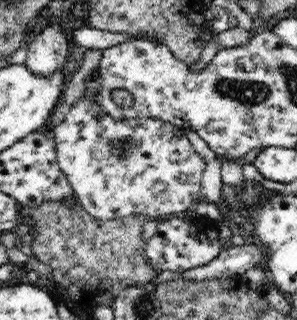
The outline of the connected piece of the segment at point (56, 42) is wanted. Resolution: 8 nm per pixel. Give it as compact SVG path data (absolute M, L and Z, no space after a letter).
M49 22L44 28L34 31L26 44L24 65L35 73L49 76L67 60L67 46L69 42L63 28L56 22Z

